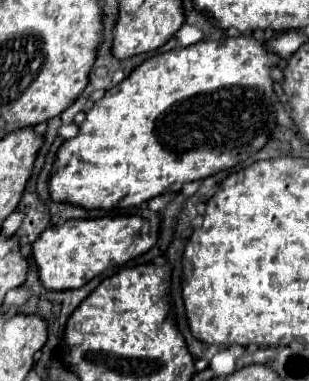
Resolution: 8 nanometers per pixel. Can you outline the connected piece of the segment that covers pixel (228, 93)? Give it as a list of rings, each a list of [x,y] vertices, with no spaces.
[[[241,34],[237,38],[207,38],[193,46],[145,60],[129,78],[109,88],[105,96],[95,102],[81,124],[81,134],[59,148],[49,182],[51,198],[83,208],[131,208],[167,192],[179,192],[187,182],[205,180],[247,160],[271,140],[279,124],[275,116],[279,98],[275,94],[275,80],[269,72],[279,66],[279,60],[281,58],[273,54],[265,42],[255,40],[251,34]]]

